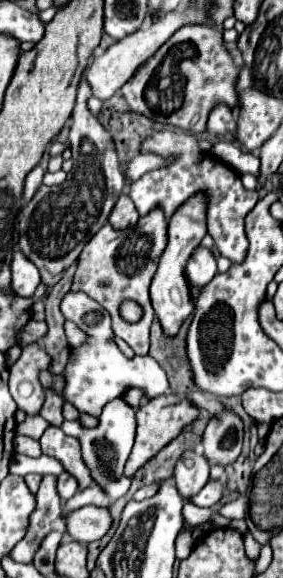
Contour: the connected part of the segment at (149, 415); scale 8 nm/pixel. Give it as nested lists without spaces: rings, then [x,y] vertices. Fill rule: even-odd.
[[[160,395],[150,399],[146,405],[142,405],[136,413],[136,421],[138,421],[138,429],[136,429],[136,443],[134,449],[128,457],[124,475],[128,475],[132,479],[134,471],[138,471],[144,463],[148,463],[148,459],[152,459],[152,455],[156,455],[158,451],[162,451],[164,445],[168,445],[172,439],[176,439],[176,435],[180,435],[180,431],[190,425],[194,419],[198,417],[198,409],[184,397],[184,395]]]

